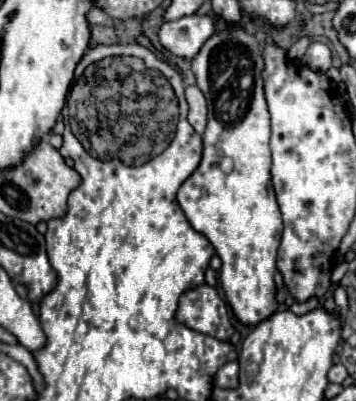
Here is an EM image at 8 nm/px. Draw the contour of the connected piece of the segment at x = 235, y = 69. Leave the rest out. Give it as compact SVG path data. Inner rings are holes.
M227 26L223 32L217 32L213 34L205 44L203 48L199 50L199 54L193 58L193 72L197 76L197 86L199 90L205 94L207 98L207 104L209 104L209 120L207 120L207 130L203 134L203 160L199 164L199 168L187 178L187 182L179 188L179 194L177 194L177 200L179 200L179 206L183 208L187 220L191 222L191 226L205 234L209 238L209 242L215 246L215 252L219 254L221 258L221 270L219 270L219 278L221 278L221 286L223 286L223 292L225 292L225 298L233 310L233 314L237 316L237 320L241 324L247 324L247 326L257 326L259 322L267 320L275 310L277 310L277 288L275 288L275 280L273 280L273 274L275 274L275 262L277 262L277 248L279 248L279 240L281 240L281 212L279 212L279 206L277 206L277 200L273 198L273 192L271 192L271 198L269 198L269 184L271 184L271 150L269 150L269 134L271 134L271 128L269 128L269 112L267 112L267 104L265 104L265 98L263 98L263 78L261 78L261 72L263 72L263 56L261 56L261 48L259 48L259 42L255 38L251 38L241 26Z

